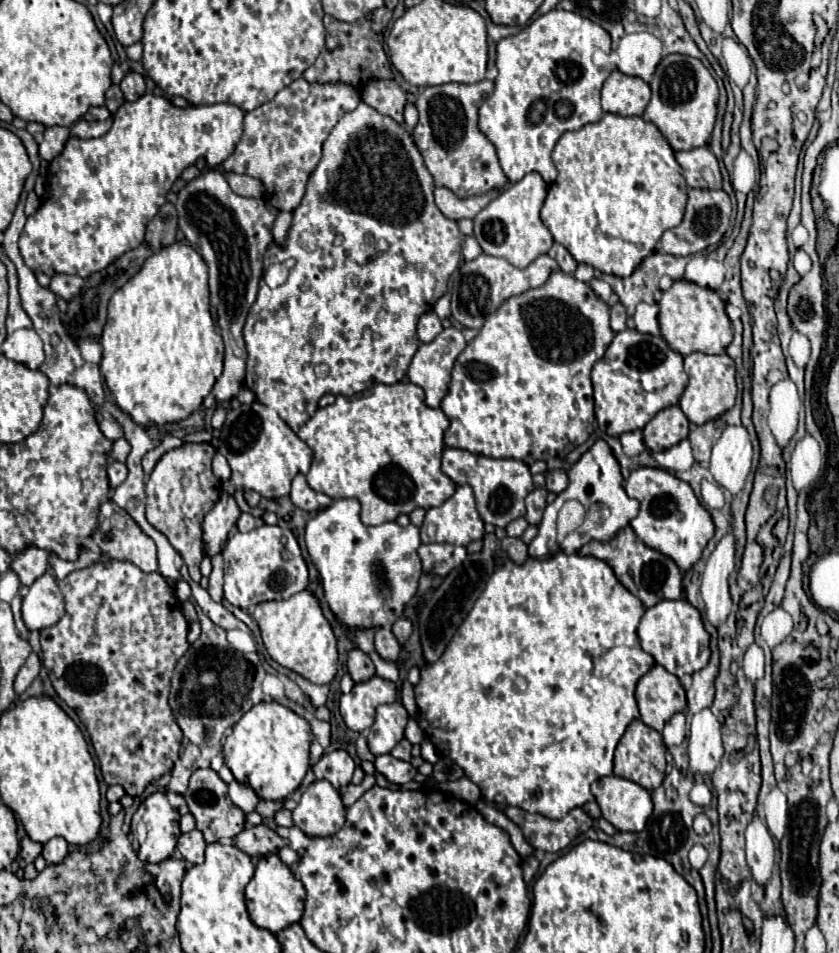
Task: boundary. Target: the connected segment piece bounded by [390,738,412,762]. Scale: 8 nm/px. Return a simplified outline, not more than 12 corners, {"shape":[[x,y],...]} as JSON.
{"shape":[[402,738],[390,752],[394,758],[410,760],[412,744]]}

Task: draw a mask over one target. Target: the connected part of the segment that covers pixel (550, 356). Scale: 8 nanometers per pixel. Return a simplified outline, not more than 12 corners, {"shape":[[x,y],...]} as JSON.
{"shape":[[562,270],[454,364],[444,444],[562,460],[592,436],[608,304]]}

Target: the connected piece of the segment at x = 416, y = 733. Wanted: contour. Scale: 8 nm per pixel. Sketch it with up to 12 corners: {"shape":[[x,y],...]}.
{"shape":[[416,720],[406,724],[406,736],[412,744],[424,740],[424,732]]}

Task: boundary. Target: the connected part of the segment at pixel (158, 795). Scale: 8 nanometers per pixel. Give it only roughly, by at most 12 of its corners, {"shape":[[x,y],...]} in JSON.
{"shape":[[166,792],[140,804],[132,826],[146,826],[138,858],[162,862],[180,838],[180,814]]}

